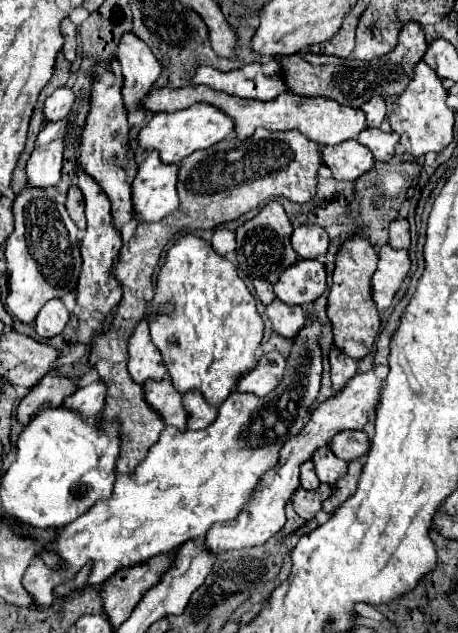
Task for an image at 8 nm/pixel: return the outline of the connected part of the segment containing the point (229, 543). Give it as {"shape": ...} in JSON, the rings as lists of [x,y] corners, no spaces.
{"shape":[[[370,370],[364,374],[356,374],[348,382],[348,388],[344,388],[344,392],[322,402],[310,414],[310,420],[302,428],[300,436],[294,436],[292,440],[288,440],[284,444],[284,448],[280,452],[280,462],[276,464],[276,468],[272,468],[272,472],[268,472],[268,476],[264,476],[264,480],[260,482],[260,488],[256,488],[256,500],[252,500],[252,504],[248,504],[248,508],[244,508],[244,512],[240,512],[240,516],[236,520],[232,520],[228,524],[214,524],[208,530],[206,548],[212,554],[220,554],[226,550],[236,550],[236,548],[262,546],[268,538],[272,538],[284,526],[284,522],[286,522],[284,508],[292,500],[296,488],[300,488],[300,480],[298,480],[300,464],[310,460],[310,456],[314,454],[316,448],[330,444],[338,432],[364,430],[370,422],[370,412],[376,408],[380,390],[382,390],[382,380],[374,374],[374,370]]]}

